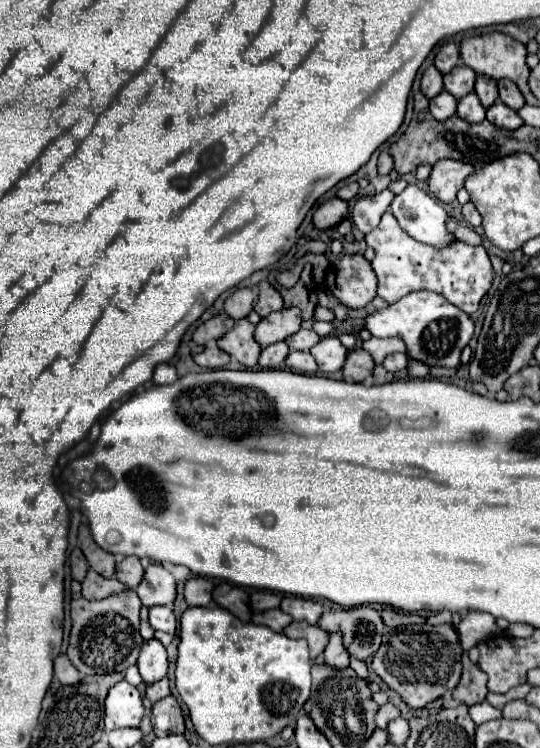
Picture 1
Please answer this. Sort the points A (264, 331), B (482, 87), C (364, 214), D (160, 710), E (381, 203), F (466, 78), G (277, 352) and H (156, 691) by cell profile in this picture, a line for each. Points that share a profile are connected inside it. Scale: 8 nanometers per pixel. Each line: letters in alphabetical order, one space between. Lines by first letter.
A
B
C E
D
F
G
H

